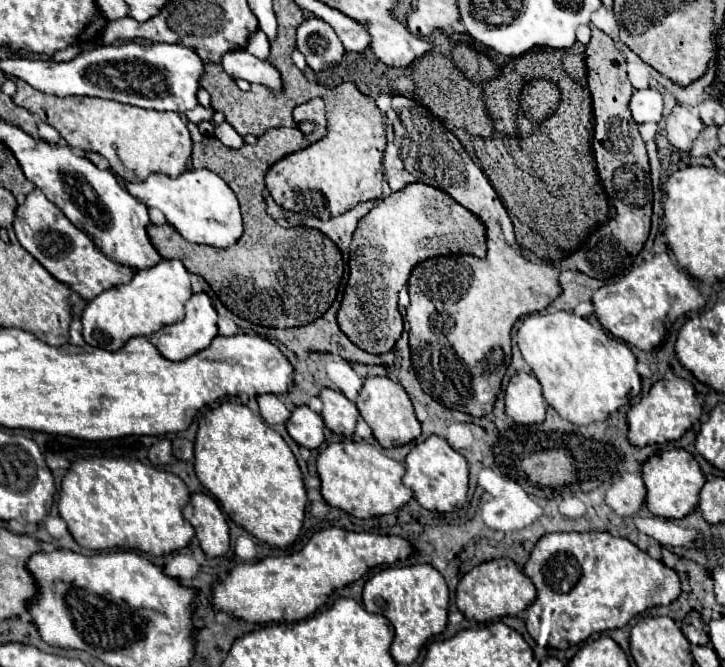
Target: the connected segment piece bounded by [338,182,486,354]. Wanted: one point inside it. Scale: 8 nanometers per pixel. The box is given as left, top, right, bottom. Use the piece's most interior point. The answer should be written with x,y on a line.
418,222

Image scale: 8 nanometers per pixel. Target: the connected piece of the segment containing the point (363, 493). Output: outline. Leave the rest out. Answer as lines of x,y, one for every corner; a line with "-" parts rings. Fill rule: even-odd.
344,440
344,442
328,444
318,454
316,466
322,480
324,500
330,506
340,508
356,518
374,518
374,516
392,514
414,496
410,488
402,484
404,466
384,456
378,448
374,448
368,442

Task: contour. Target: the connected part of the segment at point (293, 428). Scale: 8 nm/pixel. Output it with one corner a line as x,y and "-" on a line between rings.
298,406
292,412
290,420
286,422
286,430
296,444
310,450
320,448
324,442
324,420
308,406

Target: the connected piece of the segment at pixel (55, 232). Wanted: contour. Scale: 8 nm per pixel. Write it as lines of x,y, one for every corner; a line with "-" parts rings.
38,188
26,196
22,206
18,206
14,230
22,248
26,248
58,282
66,284
72,292
76,292
86,302
94,300
94,296
98,296
108,288
130,282
134,276
132,268
114,264
112,260
102,256
102,252
94,248
94,242
86,236
86,232
76,228
62,214
62,210
56,208

